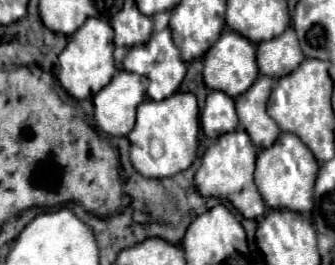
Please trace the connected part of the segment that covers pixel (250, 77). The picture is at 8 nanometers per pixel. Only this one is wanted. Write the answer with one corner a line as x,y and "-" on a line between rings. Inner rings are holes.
225,31
219,37
219,41
205,53
203,81
209,89
223,91
229,97
237,97
239,93
245,93
253,85
257,75
259,75
259,69
255,63
255,45
235,31

